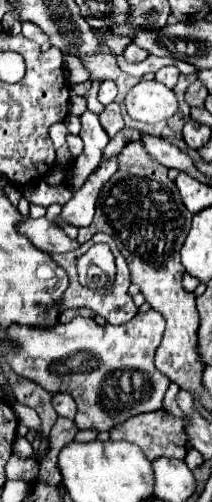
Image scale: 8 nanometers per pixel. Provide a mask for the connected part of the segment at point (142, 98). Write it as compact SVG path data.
M157 80L139 82L127 92L125 110L133 120L157 124L177 112L177 98L173 90Z

